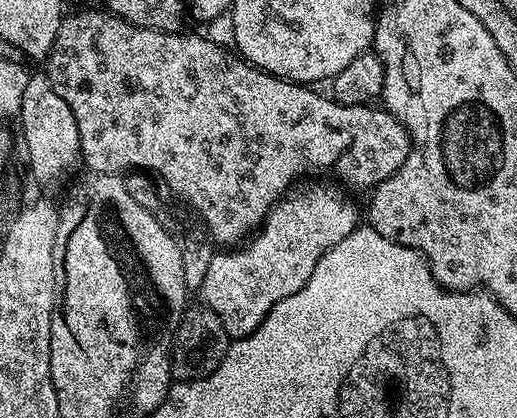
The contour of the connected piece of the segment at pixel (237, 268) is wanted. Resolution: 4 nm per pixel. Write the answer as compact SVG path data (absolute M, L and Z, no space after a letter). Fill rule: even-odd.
M314 184L303 192L291 191L282 197L270 209L261 228L257 229L241 246L231 247L229 250L215 251L212 262L208 262L208 274L204 274L204 282L200 289L201 303L212 309L216 318L224 326L224 330L231 338L250 336L260 326L269 312L276 306L276 302L284 302L296 290L300 290L312 278L312 270L320 258L332 246L339 244L348 234L352 234L359 227L358 208L350 196L341 196L334 188L326 184Z

